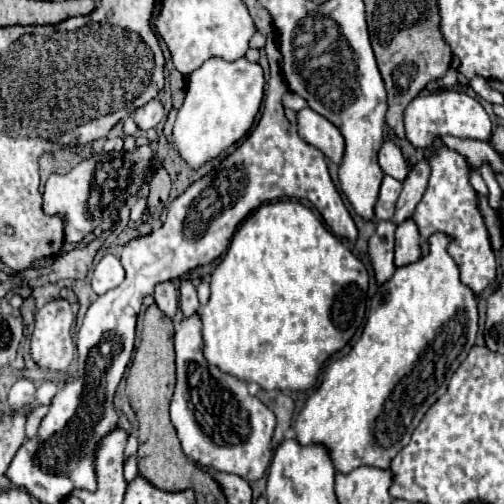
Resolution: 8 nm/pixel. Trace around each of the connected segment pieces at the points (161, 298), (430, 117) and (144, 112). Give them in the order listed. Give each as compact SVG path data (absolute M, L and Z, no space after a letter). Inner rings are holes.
M174 281L158 283L156 291L154 291L154 301L172 319L176 309L178 309L178 287L176 287L176 283Z
M440 91L416 97L404 111L404 125L406 125L406 139L416 149L428 149L434 145L436 139L444 135L468 137L480 141L488 141L492 135L490 117L480 105L480 101L476 101L466 93L456 93L456 91Z
M160 99L148 101L146 105L142 105L142 109L136 109L136 113L134 113L134 121L136 121L138 129L142 129L142 131L156 127L164 117L166 117L166 111L164 111L164 105Z

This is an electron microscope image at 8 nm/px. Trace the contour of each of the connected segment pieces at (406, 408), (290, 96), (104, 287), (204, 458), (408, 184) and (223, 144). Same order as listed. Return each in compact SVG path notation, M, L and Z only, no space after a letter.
M436 231L428 237L428 253L418 261L398 267L372 297L370 315L362 337L350 353L324 369L320 387L310 395L294 421L296 439L302 445L322 443L330 449L334 467L348 473L360 465L390 467L390 461L410 443L412 431L426 415L430 405L446 393L448 379L466 359L478 333L478 297L460 281L460 271L448 253L452 237Z
M286 93L286 95L282 97L282 103L284 103L286 107L294 109L294 111L300 111L300 109L308 107L308 103L306 103L300 95L296 95L296 93Z
M112 253L104 255L96 269L94 269L94 277L92 277L92 289L98 293L98 295L104 295L108 293L110 289L118 287L120 283L124 281L124 269L120 265L120 259Z
M200 315L184 317L174 333L176 347L176 391L170 403L170 417L178 431L184 453L202 467L224 471L258 481L270 465L270 437L274 433L274 413L248 393L248 385L210 365L202 355Z
M422 159L410 169L408 177L404 179L404 189L396 203L396 215L392 217L394 223L400 223L414 213L418 201L422 199L422 195L426 191L428 179L430 179L430 163L426 159Z
M222 57L208 59L186 79L186 97L174 121L174 145L192 169L202 167L230 145L240 141L254 123L254 117L264 99L264 69L246 57L224 61Z

